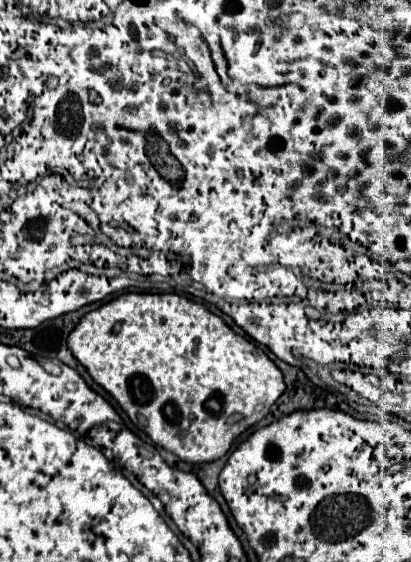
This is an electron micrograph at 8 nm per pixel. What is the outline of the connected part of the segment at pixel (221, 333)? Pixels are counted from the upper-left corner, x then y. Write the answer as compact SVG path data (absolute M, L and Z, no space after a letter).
M127 292L117 296L81 318L69 334L67 346L87 368L89 376L119 402L139 430L157 446L191 464L213 462L225 456L247 428L267 416L285 390L281 370L261 348L237 336L205 306L173 292Z

